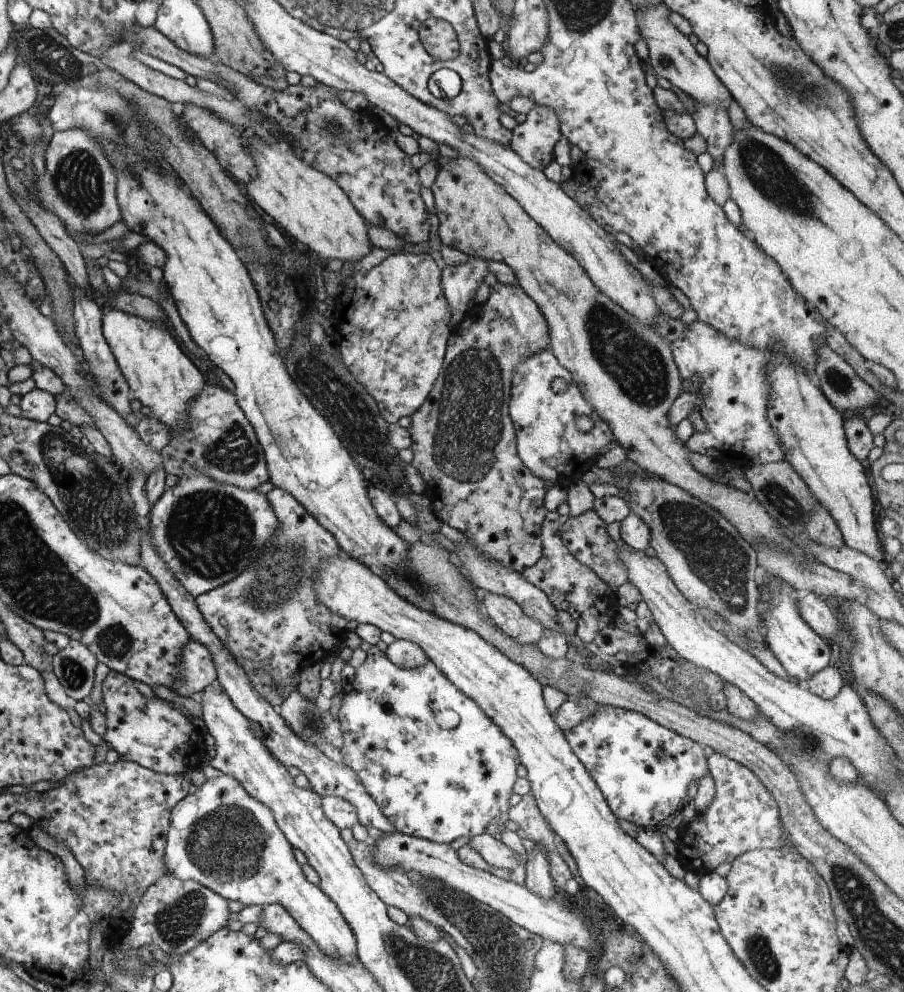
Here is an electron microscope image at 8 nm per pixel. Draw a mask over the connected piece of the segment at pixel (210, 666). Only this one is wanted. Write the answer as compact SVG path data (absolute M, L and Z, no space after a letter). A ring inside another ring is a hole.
M190 640L184 649L178 667L178 679L174 680L171 690L178 696L196 697L216 678L216 668L212 654L201 643Z

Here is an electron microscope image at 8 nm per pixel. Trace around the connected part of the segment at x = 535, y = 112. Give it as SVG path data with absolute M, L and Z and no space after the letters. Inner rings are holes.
M535 105L526 120L511 131L510 147L523 162L542 171L553 162L554 146L562 138L554 110Z

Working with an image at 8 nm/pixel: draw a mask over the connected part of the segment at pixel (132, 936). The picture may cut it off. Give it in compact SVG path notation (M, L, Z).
M165 876L150 886L140 904L130 910L132 927L125 938L124 950L133 952L145 945L155 945L172 958L184 957L224 927L231 914L228 903L201 883Z

